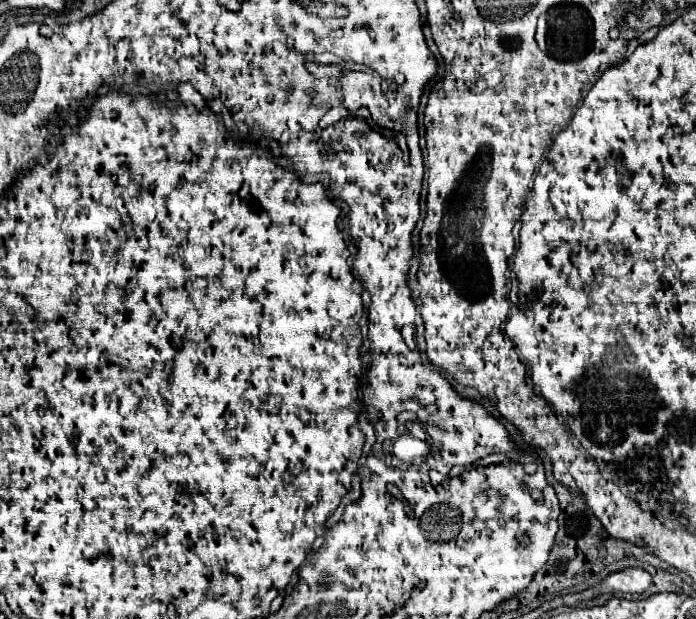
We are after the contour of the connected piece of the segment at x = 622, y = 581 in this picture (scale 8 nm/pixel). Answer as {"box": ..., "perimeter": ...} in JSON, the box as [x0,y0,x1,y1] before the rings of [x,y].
{"box":[594,569,652,593],"perimeter":[[[624,569],[608,575],[594,589],[602,593],[644,593],[652,583],[652,577],[644,569]]]}

